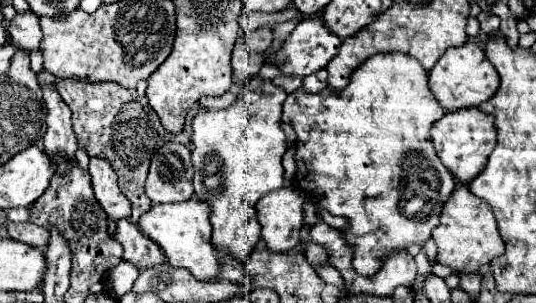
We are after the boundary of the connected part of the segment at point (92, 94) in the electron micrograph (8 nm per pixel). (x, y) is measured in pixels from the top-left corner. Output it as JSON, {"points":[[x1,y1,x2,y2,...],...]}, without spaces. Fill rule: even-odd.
{"points":[[70,78,56,80,58,92,72,110,72,128,78,138,78,148,86,150,90,158,104,158,110,162,120,180,120,190,132,202,130,220,138,224,138,218,152,208,150,198,144,192,144,182,150,168,152,154,164,144,164,126,158,114,148,104,146,96,138,96,136,90,124,90,116,82,80,82]]}

